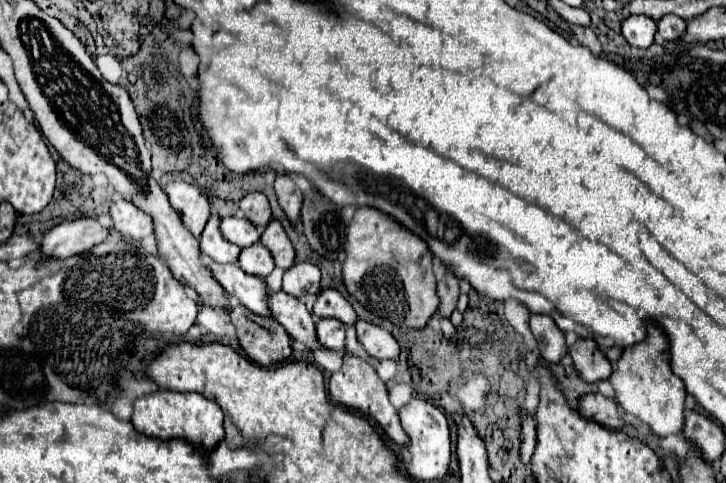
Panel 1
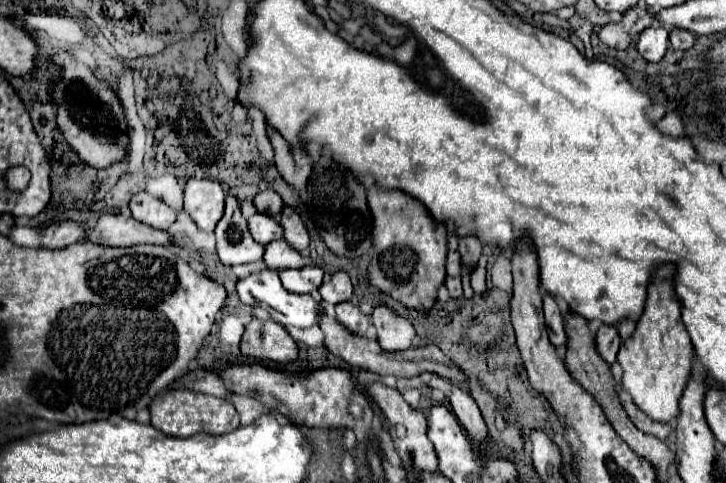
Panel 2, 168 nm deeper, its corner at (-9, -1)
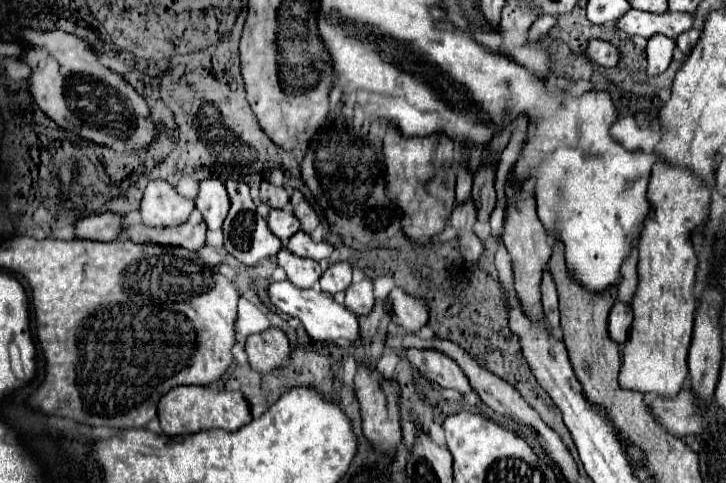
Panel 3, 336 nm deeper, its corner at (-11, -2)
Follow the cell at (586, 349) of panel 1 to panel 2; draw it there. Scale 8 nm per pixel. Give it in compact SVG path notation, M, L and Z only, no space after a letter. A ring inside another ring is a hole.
M602 325L594 337L594 345L596 345L596 351L598 355L608 363L612 365L616 361L616 355L618 355L618 349L620 349L620 337L618 337L618 331L610 325Z

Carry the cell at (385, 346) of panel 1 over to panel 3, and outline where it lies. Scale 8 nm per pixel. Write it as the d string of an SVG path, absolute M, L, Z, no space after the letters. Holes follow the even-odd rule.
M394 288L388 296L388 308L392 322L404 326L410 332L418 332L428 322L428 302L420 296L412 296L402 288Z

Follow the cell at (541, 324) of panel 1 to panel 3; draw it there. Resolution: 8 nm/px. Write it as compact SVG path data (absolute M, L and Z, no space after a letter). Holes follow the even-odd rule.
M544 270L544 274L542 274L540 292L542 292L542 310L544 310L544 316L546 316L546 320L548 320L548 324L550 324L552 328L558 328L558 326L560 326L558 294L556 294L554 280L552 280L552 276L550 276L548 270Z

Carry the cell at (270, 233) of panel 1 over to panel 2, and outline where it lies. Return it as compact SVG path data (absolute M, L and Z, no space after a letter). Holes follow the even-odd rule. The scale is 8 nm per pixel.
M284 207L282 217L280 217L280 225L284 229L284 241L288 241L290 247L294 247L296 251L304 251L308 247L308 243L310 243L308 231L306 231L300 215L294 209Z

